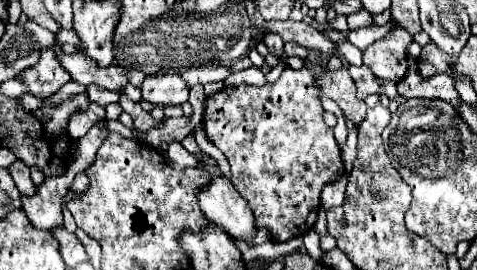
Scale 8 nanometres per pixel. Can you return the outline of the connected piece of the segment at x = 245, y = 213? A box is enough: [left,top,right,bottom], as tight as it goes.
[195,154,257,242]

